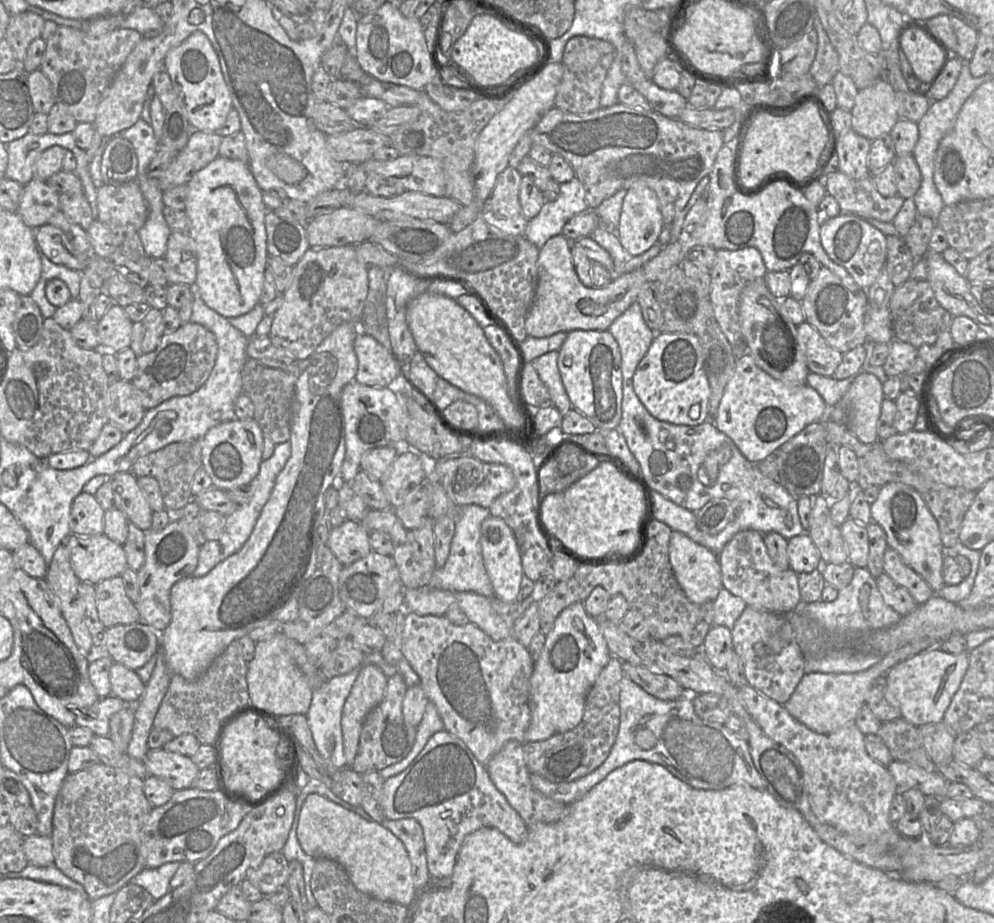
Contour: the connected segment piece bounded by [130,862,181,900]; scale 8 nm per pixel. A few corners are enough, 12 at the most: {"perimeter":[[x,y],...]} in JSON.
{"perimeter":[[180,863],[146,867],[130,883],[157,900],[170,891]]}

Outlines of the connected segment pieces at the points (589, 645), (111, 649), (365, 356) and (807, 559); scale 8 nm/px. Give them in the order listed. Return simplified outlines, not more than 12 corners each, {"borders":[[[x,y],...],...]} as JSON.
{"borders":[[[582,603],[546,635],[525,741],[576,727],[610,659]],[[141,621],[106,628],[98,653],[136,671],[158,653]],[[375,338],[354,340],[358,369],[354,381],[394,387],[402,365]],[[807,534],[788,539],[790,569],[820,570],[819,550]]]}

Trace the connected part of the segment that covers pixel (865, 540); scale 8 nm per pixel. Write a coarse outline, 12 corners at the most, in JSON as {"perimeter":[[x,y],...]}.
{"perimeter":[[848,518],[840,526],[854,567],[866,568],[865,524]]}

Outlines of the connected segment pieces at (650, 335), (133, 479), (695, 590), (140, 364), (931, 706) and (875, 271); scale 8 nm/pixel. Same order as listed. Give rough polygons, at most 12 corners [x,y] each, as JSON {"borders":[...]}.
{"borders":[[[637,302],[607,331],[620,348],[622,379],[632,381],[656,334]],[[130,472],[110,477],[116,508],[141,530],[154,511]],[[678,531],[669,560],[692,603],[723,589],[717,554]],[[182,323],[137,358],[131,384],[149,410],[198,391],[214,335]],[[932,647],[883,677],[901,718],[941,722],[969,666]],[[863,218],[824,219],[828,257],[867,289],[886,261],[887,236]]]}

